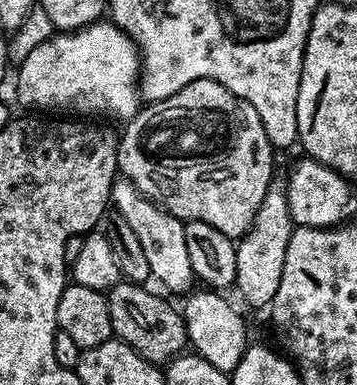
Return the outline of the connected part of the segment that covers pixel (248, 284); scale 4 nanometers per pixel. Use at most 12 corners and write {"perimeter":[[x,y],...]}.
{"perimeter":[[274,183],[236,242],[235,289],[272,306],[294,231]]}

